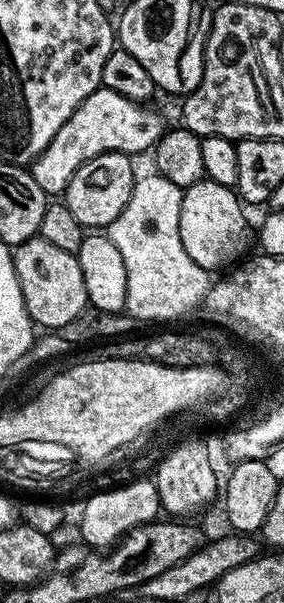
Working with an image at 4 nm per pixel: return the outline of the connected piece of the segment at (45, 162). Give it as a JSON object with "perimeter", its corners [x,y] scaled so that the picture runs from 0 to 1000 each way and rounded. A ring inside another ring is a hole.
{"perimeter":[[[345,144],[197,216],[197,229],[169,235],[158,249],[137,255],[120,270],[102,274],[106,294],[155,315],[165,327],[204,328],[229,320],[239,302],[268,282],[303,265],[338,262],[370,252],[437,252],[461,255],[539,247],[570,226],[577,207],[570,192],[539,186],[528,176],[504,176],[489,167],[437,163],[437,156],[408,156],[391,146]]]}

